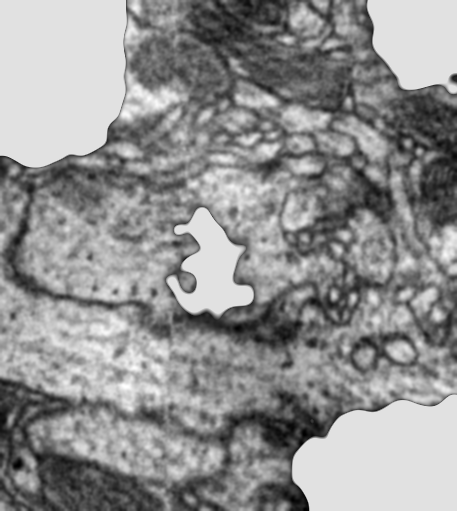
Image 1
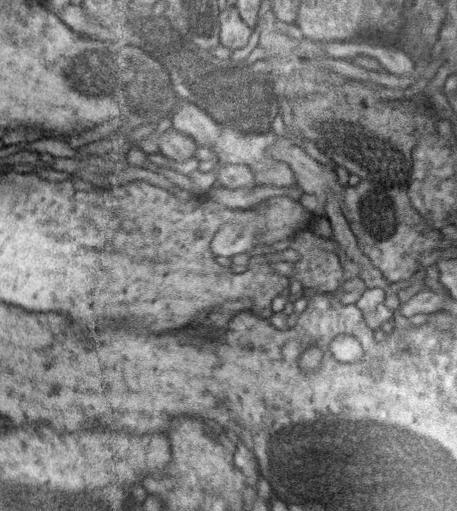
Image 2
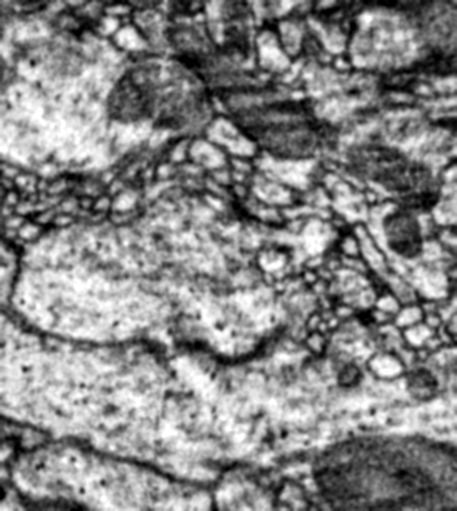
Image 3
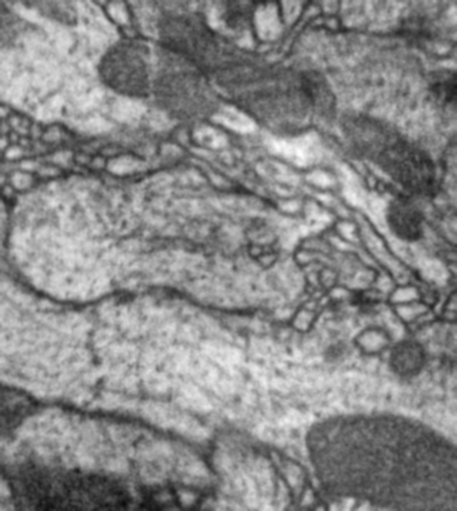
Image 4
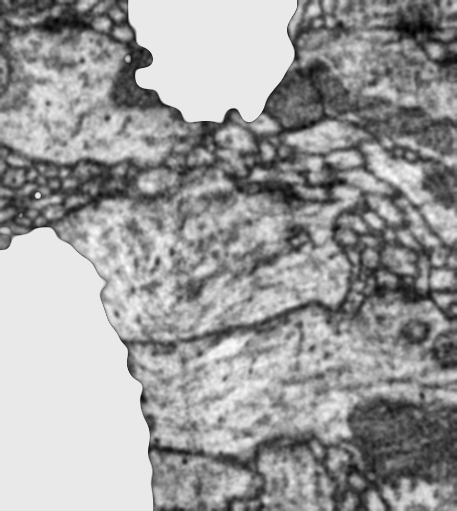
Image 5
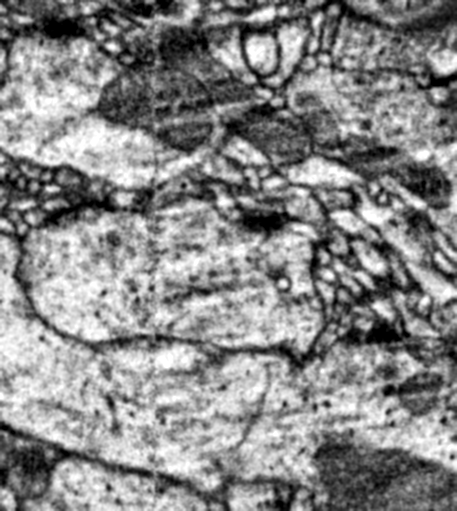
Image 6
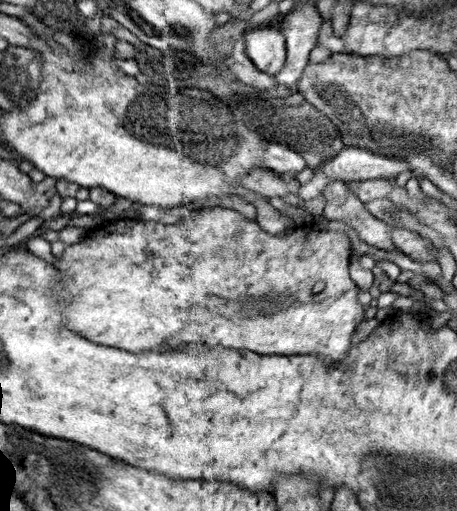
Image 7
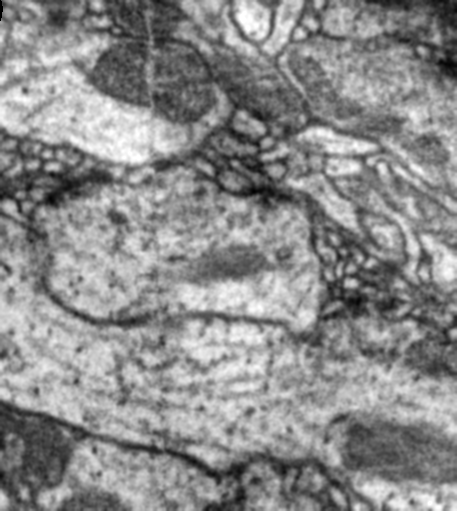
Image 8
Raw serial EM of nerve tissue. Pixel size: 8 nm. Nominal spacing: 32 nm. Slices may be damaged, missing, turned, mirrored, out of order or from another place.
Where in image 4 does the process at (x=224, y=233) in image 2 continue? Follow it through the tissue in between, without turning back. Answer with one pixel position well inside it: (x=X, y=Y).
(x=259, y=237)

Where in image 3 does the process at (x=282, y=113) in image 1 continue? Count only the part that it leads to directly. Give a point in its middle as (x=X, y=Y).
(x=299, y=175)

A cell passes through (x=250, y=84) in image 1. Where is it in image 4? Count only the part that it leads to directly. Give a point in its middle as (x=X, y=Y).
(x=234, y=119)

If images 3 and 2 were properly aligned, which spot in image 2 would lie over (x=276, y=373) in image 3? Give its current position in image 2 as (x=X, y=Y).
(x=231, y=343)

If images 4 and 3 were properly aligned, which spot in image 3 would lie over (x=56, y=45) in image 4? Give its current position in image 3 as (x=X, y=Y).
(x=61, y=99)

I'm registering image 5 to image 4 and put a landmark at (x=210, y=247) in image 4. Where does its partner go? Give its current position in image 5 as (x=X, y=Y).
(x=250, y=264)

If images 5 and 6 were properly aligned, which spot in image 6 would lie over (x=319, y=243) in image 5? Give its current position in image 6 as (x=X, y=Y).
(x=295, y=281)

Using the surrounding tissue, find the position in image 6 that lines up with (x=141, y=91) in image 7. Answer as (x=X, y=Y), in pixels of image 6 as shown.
(x=121, y=70)

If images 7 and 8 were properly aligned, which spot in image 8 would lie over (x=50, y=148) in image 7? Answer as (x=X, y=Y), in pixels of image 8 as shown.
(x=11, y=110)

